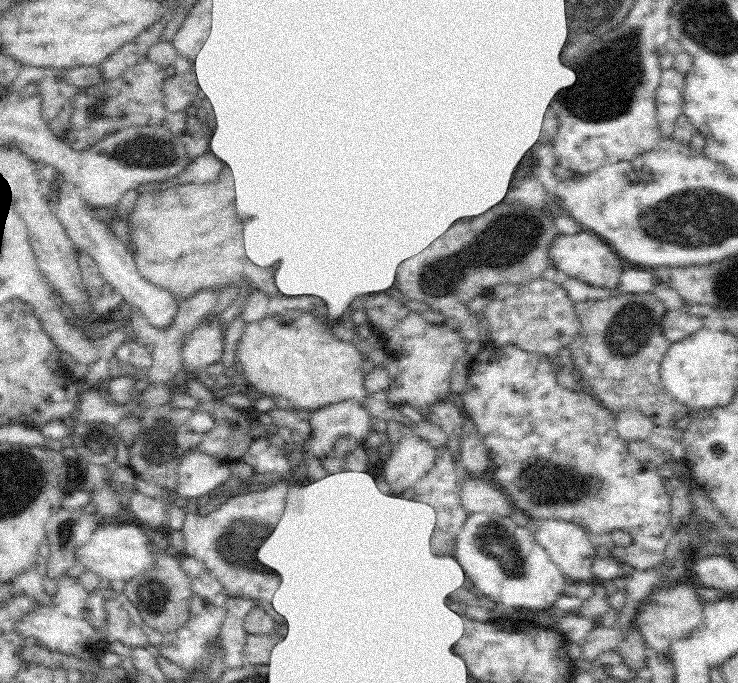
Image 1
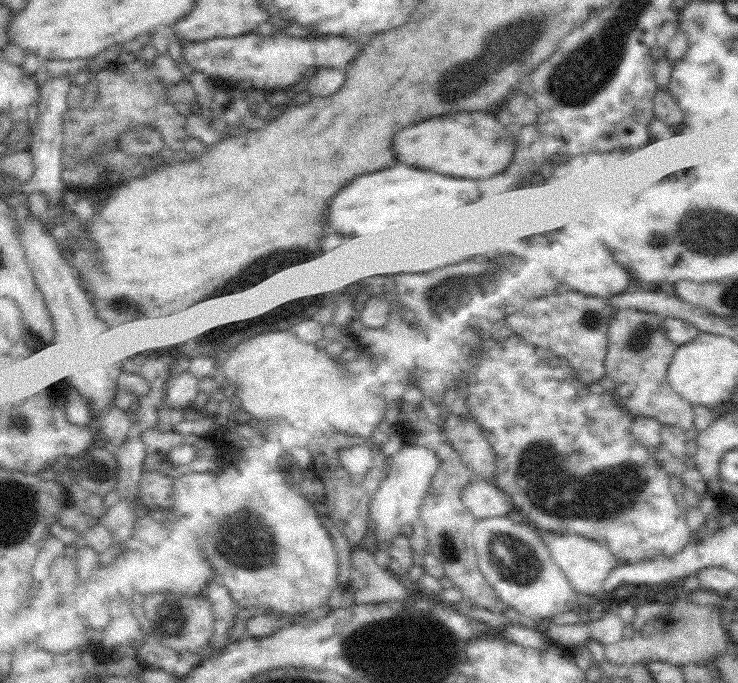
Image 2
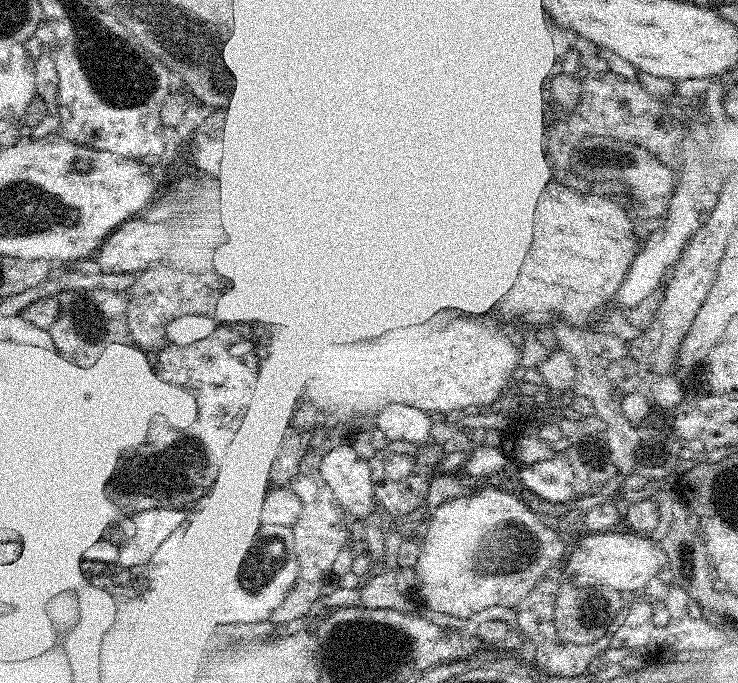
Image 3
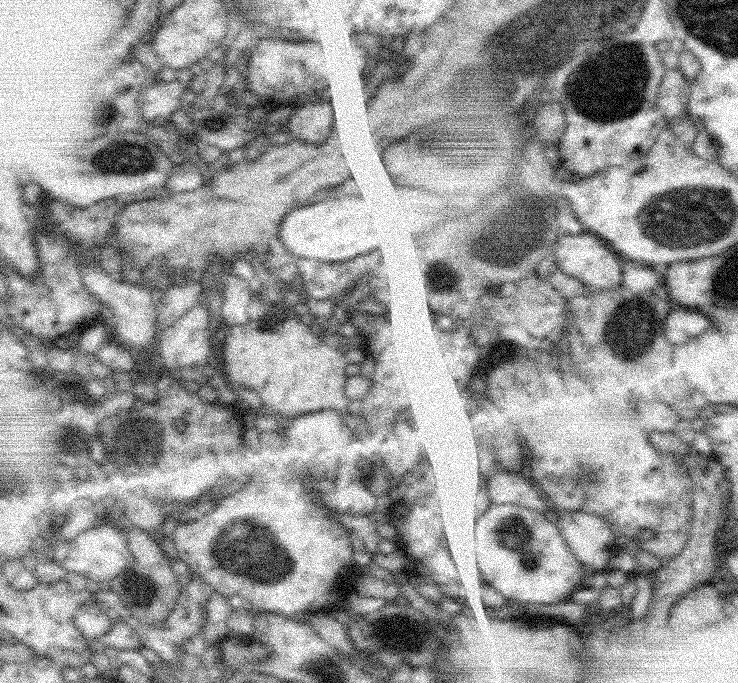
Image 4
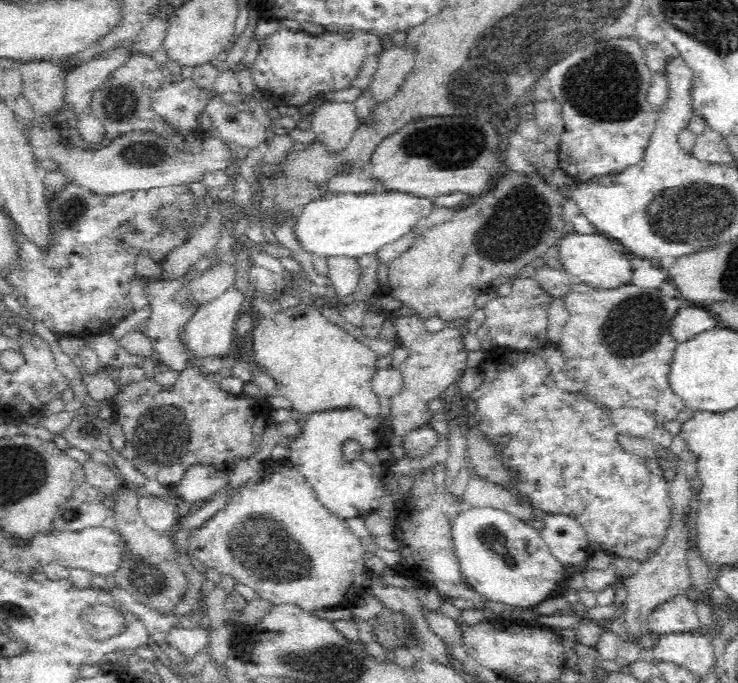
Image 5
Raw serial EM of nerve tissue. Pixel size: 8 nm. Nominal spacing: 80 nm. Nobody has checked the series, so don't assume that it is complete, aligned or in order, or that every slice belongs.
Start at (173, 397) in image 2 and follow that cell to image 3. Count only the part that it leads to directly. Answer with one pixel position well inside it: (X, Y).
(557, 371)

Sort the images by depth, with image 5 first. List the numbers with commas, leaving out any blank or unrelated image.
5, 4, 1, 3, 2

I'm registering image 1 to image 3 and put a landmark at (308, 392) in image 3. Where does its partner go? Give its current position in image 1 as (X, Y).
(443, 384)

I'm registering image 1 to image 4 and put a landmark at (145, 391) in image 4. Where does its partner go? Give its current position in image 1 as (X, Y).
(168, 385)

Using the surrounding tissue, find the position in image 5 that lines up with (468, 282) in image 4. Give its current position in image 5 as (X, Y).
(462, 283)

